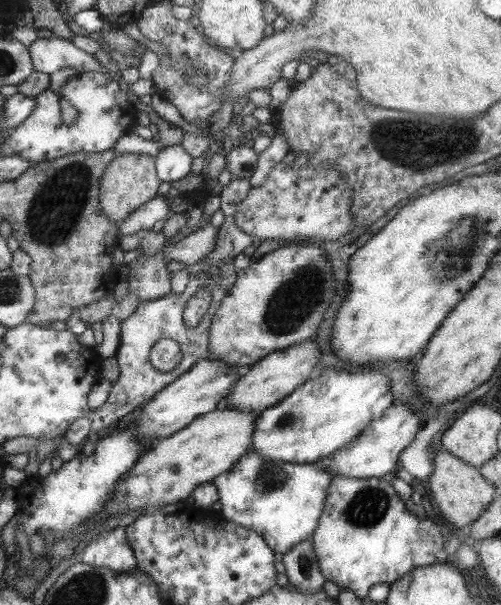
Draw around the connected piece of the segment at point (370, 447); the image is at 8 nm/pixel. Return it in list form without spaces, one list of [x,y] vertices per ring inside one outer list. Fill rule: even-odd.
[[[389,405],[381,416],[372,420],[352,442],[336,450],[331,456],[331,461],[327,459],[322,461],[321,465],[331,476],[345,475],[351,478],[379,478],[387,472],[393,472],[397,456],[415,438],[421,422],[421,416],[410,405]]]

